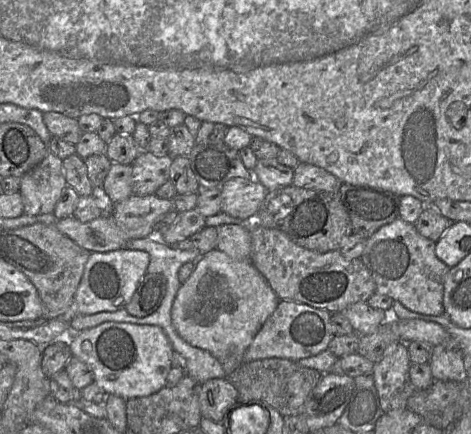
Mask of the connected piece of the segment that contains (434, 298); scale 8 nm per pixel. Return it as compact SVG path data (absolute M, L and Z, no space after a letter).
M400 218L379 228L367 238L360 257L375 281L375 293L389 296L417 313L444 314L444 280L450 268L436 256L435 246L436 243L419 234L413 224Z

